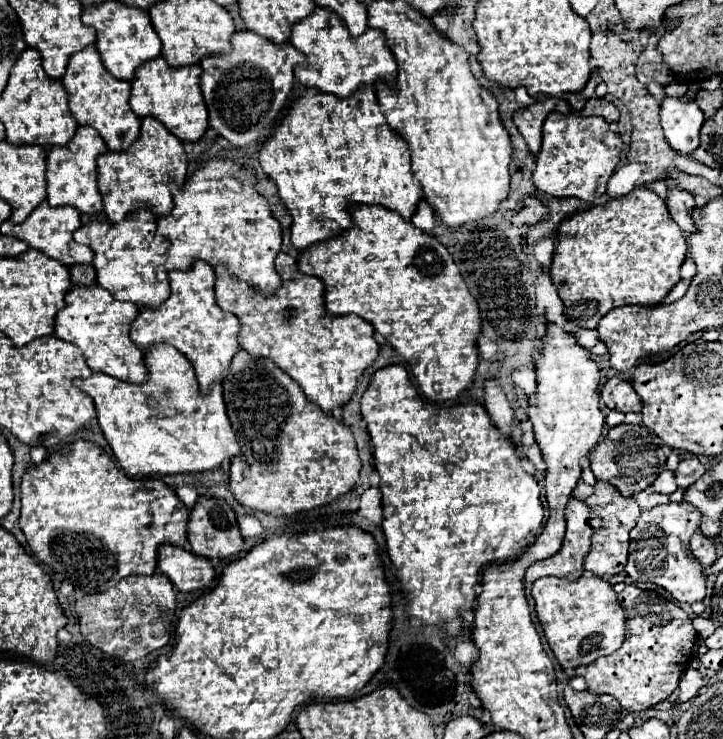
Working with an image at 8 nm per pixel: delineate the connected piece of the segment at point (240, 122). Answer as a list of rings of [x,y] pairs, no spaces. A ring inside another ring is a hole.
[[[248,29],[232,35],[232,51],[200,61],[200,87],[208,105],[210,125],[236,147],[258,141],[276,121],[294,81],[294,65],[306,63],[294,45],[274,45]]]

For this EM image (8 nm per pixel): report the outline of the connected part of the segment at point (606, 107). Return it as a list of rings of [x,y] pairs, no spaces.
[[[590,99],[580,113],[586,115],[586,117],[588,117],[588,115],[600,115],[600,117],[604,117],[608,123],[616,123],[618,117],[620,117],[616,105],[610,103],[610,101],[606,101],[606,99]]]

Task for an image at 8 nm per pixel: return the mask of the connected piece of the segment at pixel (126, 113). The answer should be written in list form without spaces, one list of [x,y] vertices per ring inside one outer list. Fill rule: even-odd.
[[[90,45],[90,47],[86,47],[70,57],[66,73],[62,77],[62,83],[66,85],[66,91],[70,93],[70,111],[76,117],[76,121],[80,125],[90,125],[90,127],[98,129],[98,133],[106,141],[108,149],[122,151],[138,139],[140,119],[128,105],[130,83],[116,79],[102,65],[102,59],[100,59],[96,45]]]

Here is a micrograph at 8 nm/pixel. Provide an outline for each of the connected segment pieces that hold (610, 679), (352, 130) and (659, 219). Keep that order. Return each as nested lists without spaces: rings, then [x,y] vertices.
[[[626,585],[618,595],[618,601],[626,611],[628,635],[624,645],[608,657],[600,657],[586,667],[578,667],[576,675],[586,679],[590,691],[616,697],[626,711],[646,711],[666,701],[678,687],[680,675],[686,671],[694,653],[692,647],[696,643],[696,631],[688,613],[672,601],[662,599],[656,603],[642,603],[640,589],[636,585]]]
[[[372,85],[358,89],[358,93],[354,93],[354,97],[346,97],[346,101],[338,101],[338,97],[330,97],[330,93],[306,89],[262,145],[258,159],[264,173],[276,181],[284,205],[292,213],[292,245],[298,251],[350,229],[350,203],[382,205],[410,221],[422,195],[422,187],[410,169],[410,149],[386,123]]]
[[[638,187],[622,199],[612,199],[604,207],[574,213],[570,219],[564,219],[560,223],[558,239],[560,243],[552,259],[550,275],[564,303],[564,317],[576,327],[588,329],[596,329],[598,321],[610,309],[624,305],[660,305],[662,299],[670,293],[670,289],[682,279],[680,265],[684,263],[688,251],[684,233],[682,229],[678,229],[678,225],[674,225],[664,199],[648,187]]]

